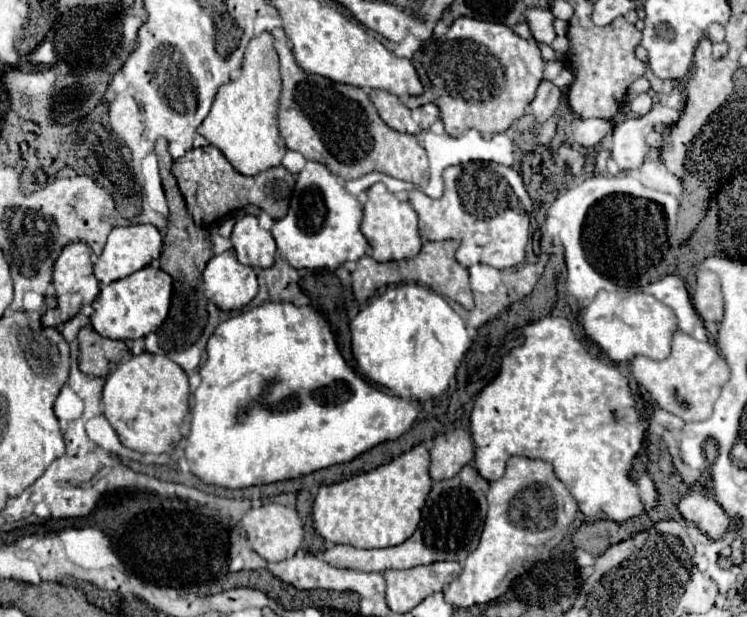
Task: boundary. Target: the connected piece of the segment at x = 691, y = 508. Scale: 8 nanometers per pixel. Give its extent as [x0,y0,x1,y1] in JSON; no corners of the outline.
[677,478,731,540]

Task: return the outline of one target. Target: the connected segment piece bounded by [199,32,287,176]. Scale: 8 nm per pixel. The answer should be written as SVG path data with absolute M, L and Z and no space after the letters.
M263 32L247 44L241 78L219 88L215 96L215 106L211 106L207 122L199 126L199 134L209 144L219 148L233 164L233 168L245 176L255 176L267 168L279 166L287 150L281 142L277 126L279 94L279 58L273 48L273 36L269 32Z

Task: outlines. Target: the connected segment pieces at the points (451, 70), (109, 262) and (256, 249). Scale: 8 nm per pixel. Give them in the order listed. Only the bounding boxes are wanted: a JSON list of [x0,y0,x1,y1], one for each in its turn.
[[421,18,543,138],[95,224,163,284],[231,214,275,268]]

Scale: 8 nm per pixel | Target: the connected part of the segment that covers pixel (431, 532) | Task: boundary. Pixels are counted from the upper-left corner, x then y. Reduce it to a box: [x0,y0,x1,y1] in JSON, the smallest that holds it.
[321,466,489,572]

